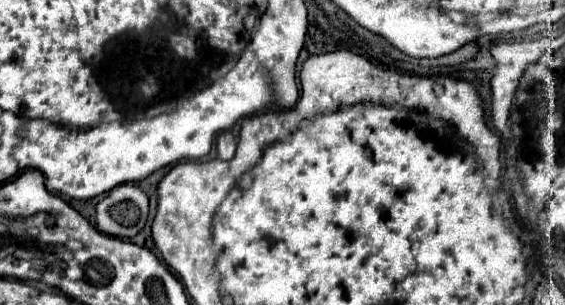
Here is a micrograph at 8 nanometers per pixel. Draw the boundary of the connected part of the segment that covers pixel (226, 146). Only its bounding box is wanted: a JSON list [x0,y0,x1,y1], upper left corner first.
[216,131,236,161]

